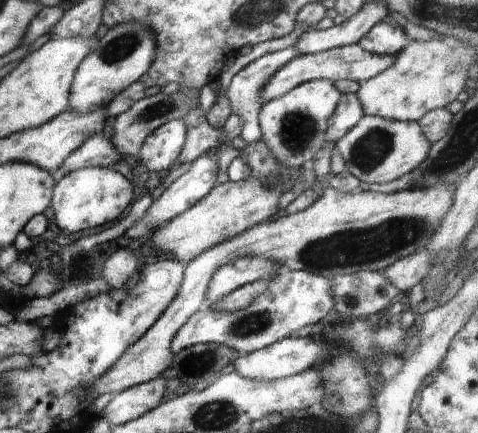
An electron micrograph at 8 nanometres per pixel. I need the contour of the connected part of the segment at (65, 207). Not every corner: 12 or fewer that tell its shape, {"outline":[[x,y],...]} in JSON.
{"outline":[[85,167],[53,187],[56,231],[122,218],[132,181]]}

